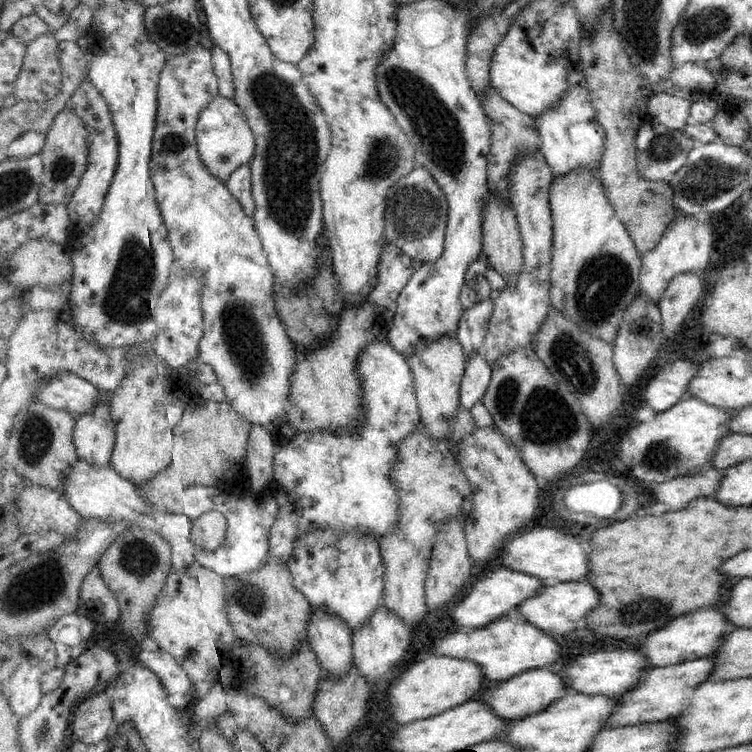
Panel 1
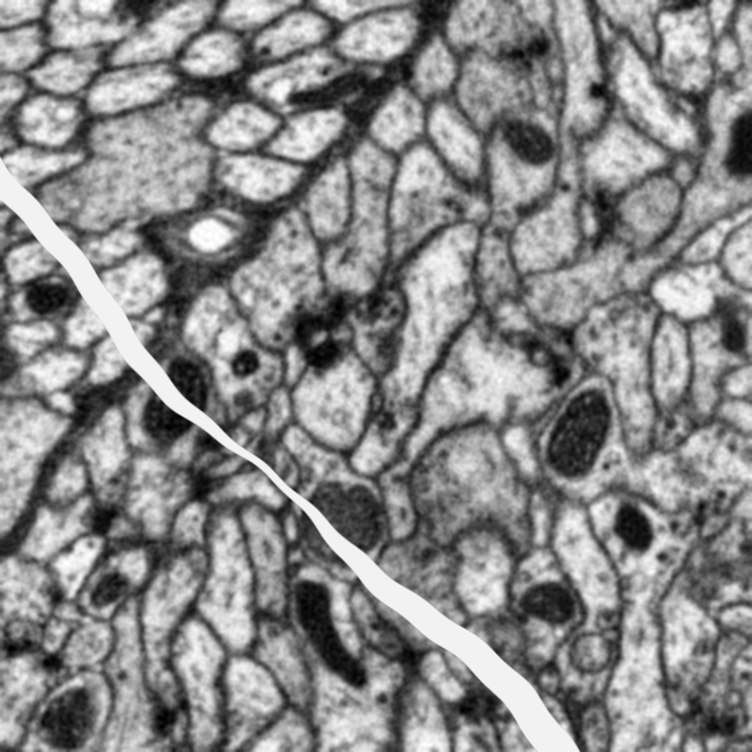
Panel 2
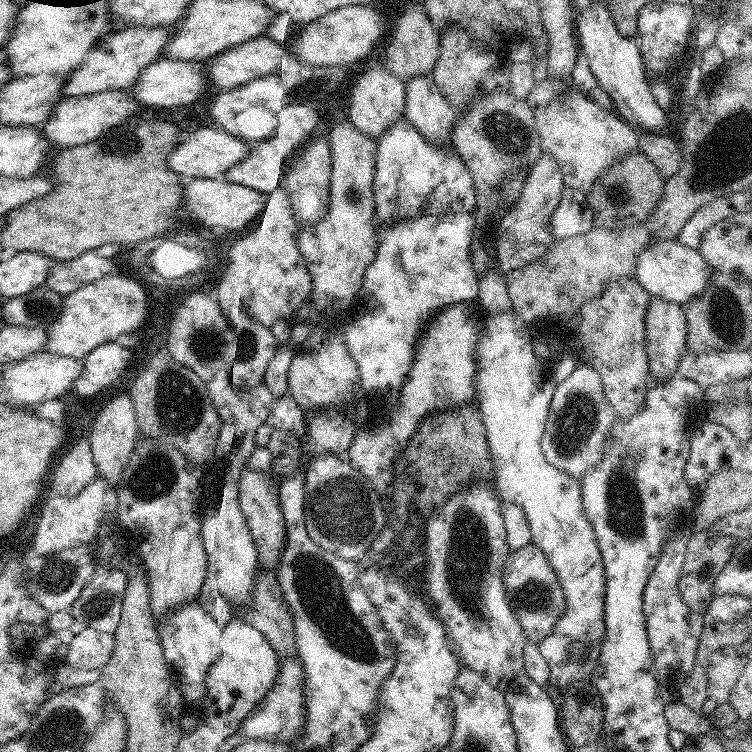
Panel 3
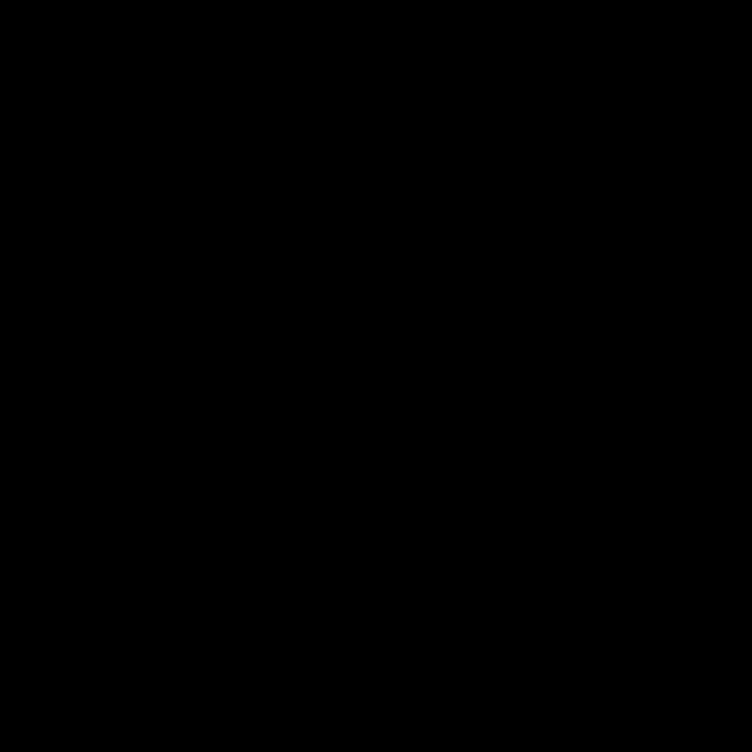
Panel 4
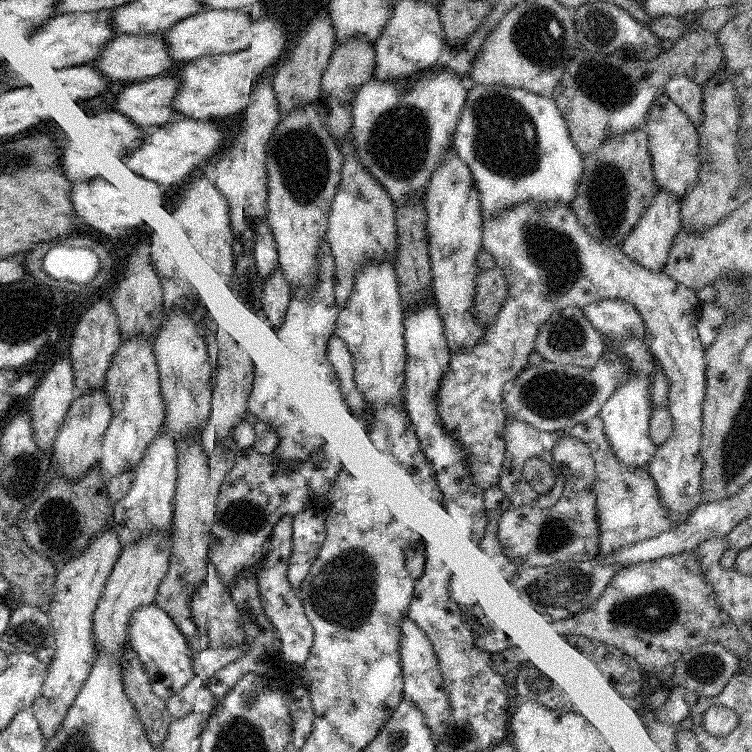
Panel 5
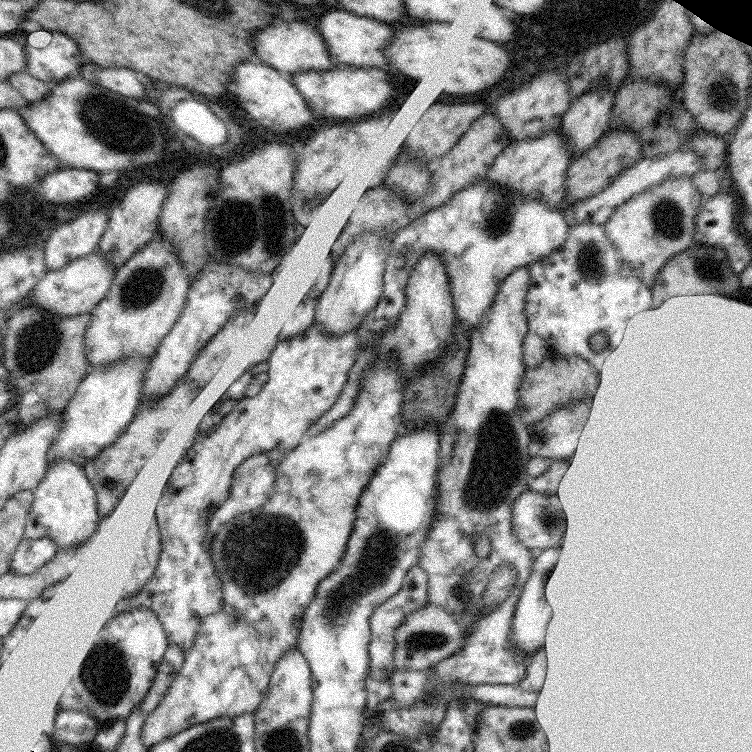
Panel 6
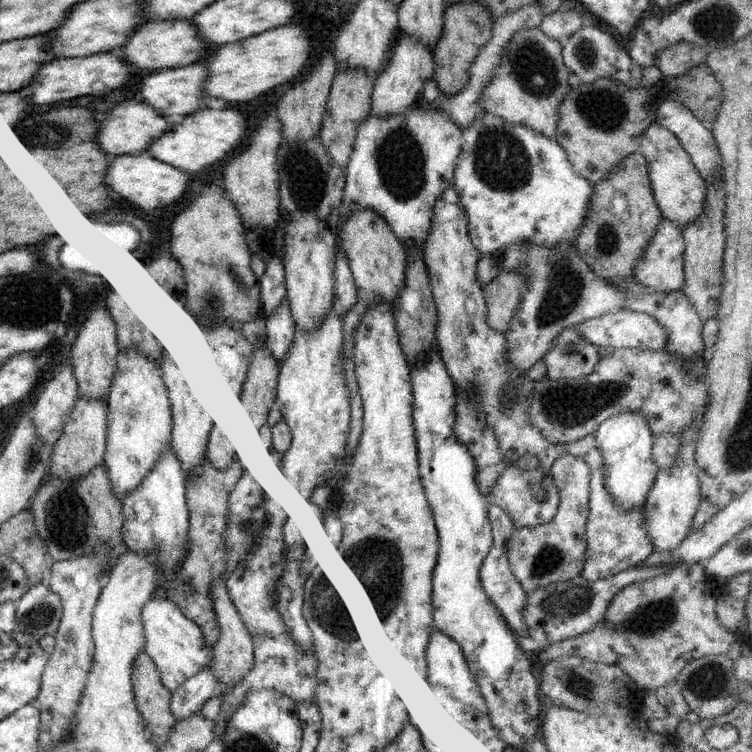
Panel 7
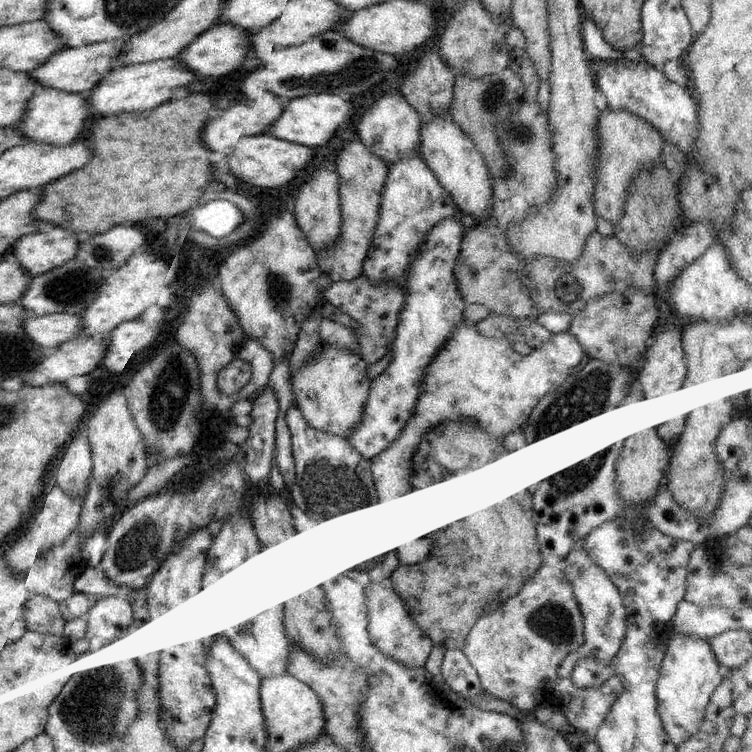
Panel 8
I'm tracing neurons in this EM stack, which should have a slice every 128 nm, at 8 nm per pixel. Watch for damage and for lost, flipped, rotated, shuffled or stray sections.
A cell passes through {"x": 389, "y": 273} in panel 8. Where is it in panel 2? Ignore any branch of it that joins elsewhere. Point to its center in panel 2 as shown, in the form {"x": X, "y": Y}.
{"x": 424, "y": 197}

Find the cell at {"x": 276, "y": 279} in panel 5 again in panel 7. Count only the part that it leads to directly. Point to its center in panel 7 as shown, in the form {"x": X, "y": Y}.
{"x": 279, "y": 328}

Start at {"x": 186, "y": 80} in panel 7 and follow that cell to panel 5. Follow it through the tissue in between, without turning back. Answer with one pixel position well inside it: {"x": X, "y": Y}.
{"x": 146, "y": 102}

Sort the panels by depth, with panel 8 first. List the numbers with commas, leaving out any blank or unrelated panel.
8, 2, 3, 1, 6, 7, 5

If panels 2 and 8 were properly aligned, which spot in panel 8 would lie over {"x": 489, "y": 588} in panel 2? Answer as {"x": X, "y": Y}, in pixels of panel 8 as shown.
{"x": 488, "y": 603}

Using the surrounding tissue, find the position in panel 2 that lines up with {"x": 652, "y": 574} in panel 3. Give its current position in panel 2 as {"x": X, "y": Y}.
{"x": 662, "y": 578}

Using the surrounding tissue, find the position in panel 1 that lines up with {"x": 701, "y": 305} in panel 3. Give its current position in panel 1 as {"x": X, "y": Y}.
{"x": 53, "y": 440}

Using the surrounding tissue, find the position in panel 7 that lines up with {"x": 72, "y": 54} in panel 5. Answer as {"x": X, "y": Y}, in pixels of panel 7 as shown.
{"x": 72, "y": 44}

